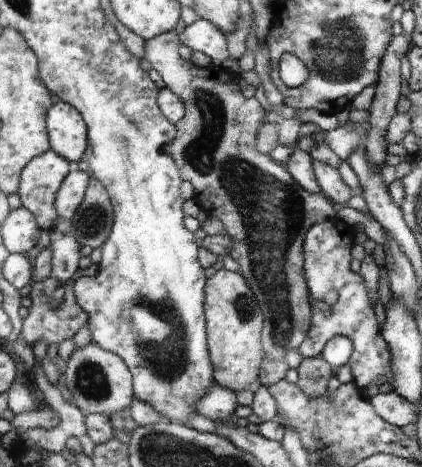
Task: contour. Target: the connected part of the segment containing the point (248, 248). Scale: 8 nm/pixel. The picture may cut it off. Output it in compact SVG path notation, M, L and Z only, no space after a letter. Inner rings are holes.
M175 30L147 40L144 46L146 52L143 58L150 62L162 85L172 90L184 107L184 116L175 124L176 138L169 144L167 151L180 168L180 176L194 186L195 199L199 206L224 224L234 246L230 256L240 265L242 278L256 291L259 305L263 307L264 360L261 384L269 387L285 379L289 369L285 361L286 352L299 348L312 330L311 292L304 274L304 238L312 226L336 216L337 205L324 193L312 194L311 191L304 190L280 162L274 161L268 154L260 154L258 146L254 146L258 126L264 118L264 110L256 96L246 100L240 94L238 78L241 76L238 71L234 71L229 65L216 63L206 68L198 68L191 60L182 60L178 48L180 40Z

